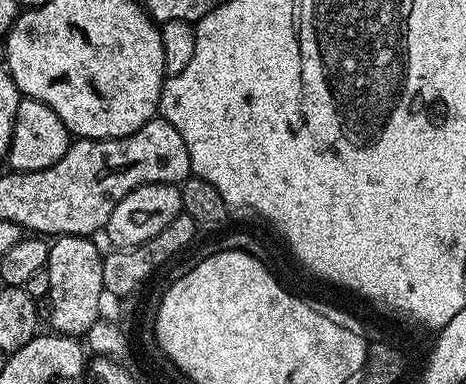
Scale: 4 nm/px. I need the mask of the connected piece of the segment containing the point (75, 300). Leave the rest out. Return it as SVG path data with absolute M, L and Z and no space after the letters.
M91 236L57 237L48 247L48 274L50 291L46 298L46 321L55 332L77 339L83 338L91 325L102 317L100 300L105 300L102 283L102 249L95 245Z

